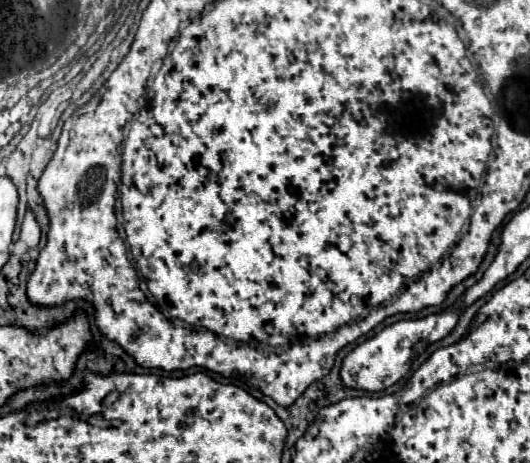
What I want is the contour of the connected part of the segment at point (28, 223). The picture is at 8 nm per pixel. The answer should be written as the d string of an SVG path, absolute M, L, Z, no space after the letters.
M27 209L23 225L21 225L21 239L27 243L29 249L33 249L33 247L37 247L39 237L41 237L41 225L39 225L39 221L35 217L35 211Z

